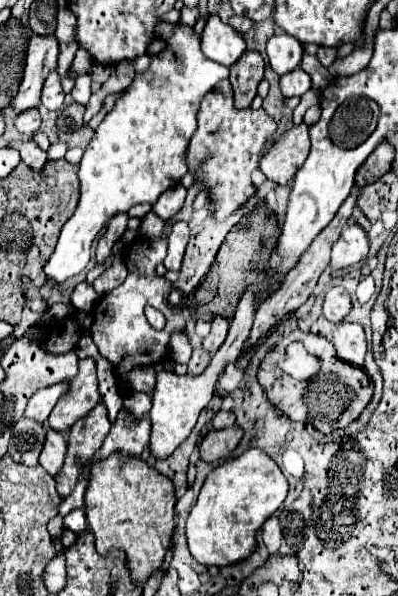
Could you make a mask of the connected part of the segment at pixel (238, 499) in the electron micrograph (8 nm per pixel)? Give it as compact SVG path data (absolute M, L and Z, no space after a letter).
M249 448L241 456L219 464L205 478L201 494L187 518L185 528L187 528L187 544L189 544L191 556L199 564L205 564L205 566L229 566L229 564L249 558L251 552L255 550L257 530L281 506L281 502L287 496L287 488L289 488L289 484L287 484L287 478L283 476L281 468L275 464L275 460L271 456L267 456L267 452L263 452L259 448Z

